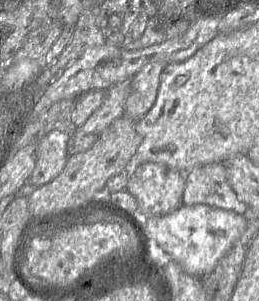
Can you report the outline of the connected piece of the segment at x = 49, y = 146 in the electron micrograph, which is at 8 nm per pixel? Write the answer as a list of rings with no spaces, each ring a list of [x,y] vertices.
[[[53,129],[42,138],[28,184],[39,187],[59,176],[69,158],[68,143],[72,135],[73,133],[62,129]]]

